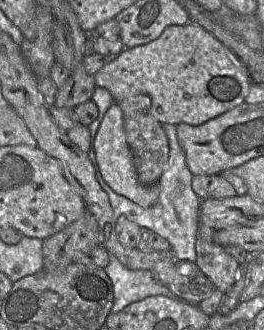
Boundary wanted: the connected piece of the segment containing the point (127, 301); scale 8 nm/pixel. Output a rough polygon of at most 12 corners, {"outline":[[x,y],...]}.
{"outline":[[115,256],[104,268],[111,313],[150,296],[180,299],[150,270],[130,270]]}

